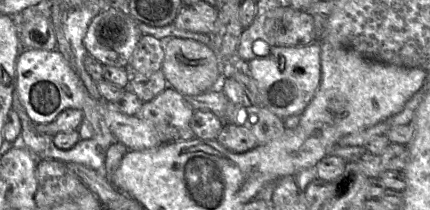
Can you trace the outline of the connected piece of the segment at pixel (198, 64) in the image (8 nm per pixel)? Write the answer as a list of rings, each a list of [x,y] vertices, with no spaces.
[[[170,38],[164,42],[164,59],[161,68],[167,84],[184,96],[199,95],[209,90],[222,90],[224,75],[220,73],[220,64],[213,50],[202,42],[193,39]]]

